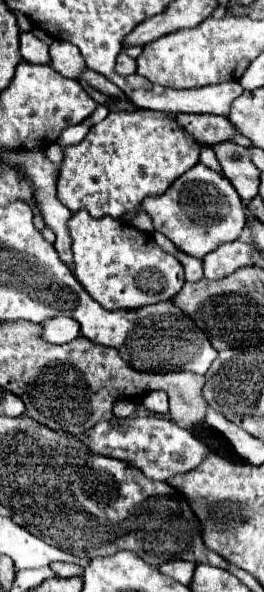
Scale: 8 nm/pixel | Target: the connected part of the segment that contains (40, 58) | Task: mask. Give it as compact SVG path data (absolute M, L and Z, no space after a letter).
M31 31L29 33L21 33L21 53L23 59L29 63L50 63L49 47L37 39Z

